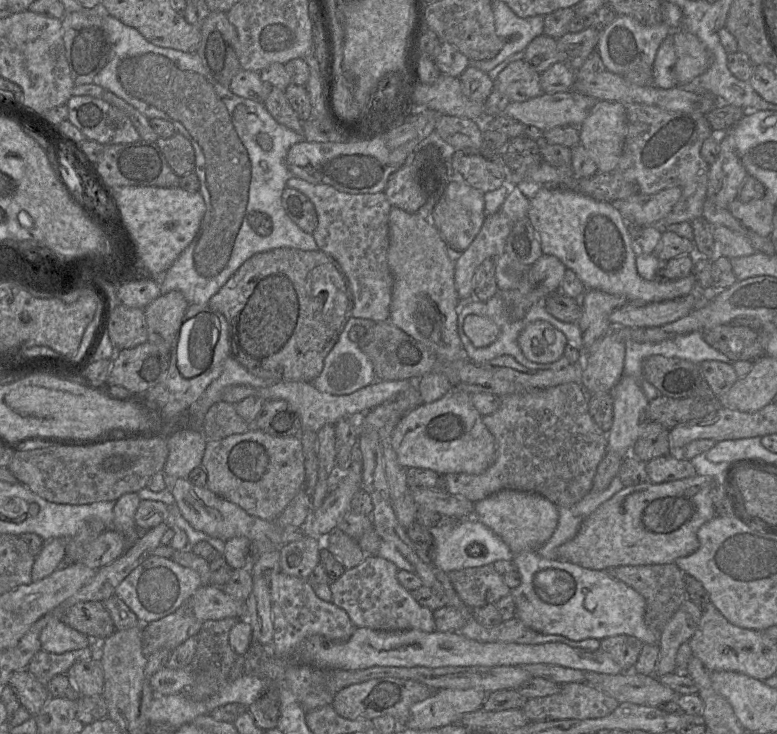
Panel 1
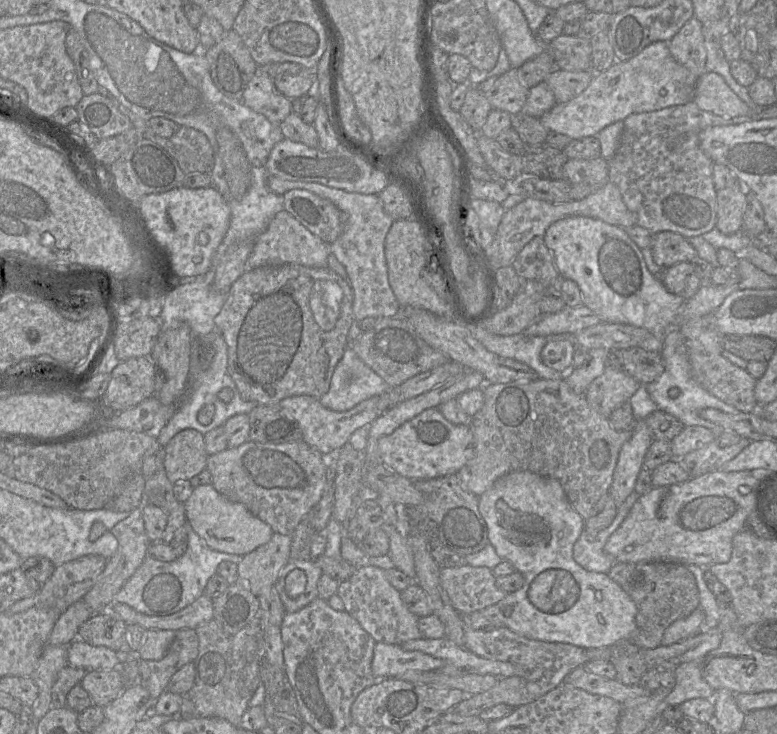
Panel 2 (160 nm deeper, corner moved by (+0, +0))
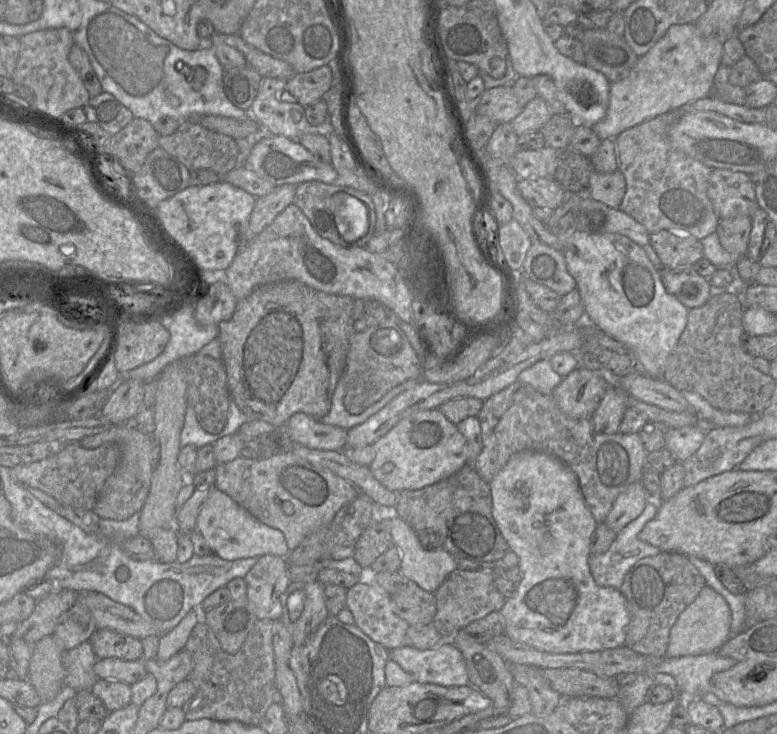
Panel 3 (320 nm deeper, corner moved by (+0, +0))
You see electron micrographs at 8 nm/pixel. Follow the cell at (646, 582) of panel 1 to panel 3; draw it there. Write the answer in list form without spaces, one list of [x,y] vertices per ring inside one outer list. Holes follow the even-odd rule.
[[[661,552],[639,560],[620,588],[630,614],[624,645],[650,658],[665,658],[672,626],[705,586],[704,577],[687,556]]]

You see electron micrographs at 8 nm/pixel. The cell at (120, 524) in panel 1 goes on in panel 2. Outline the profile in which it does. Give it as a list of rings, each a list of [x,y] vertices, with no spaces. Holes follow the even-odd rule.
[[[142,507],[130,512],[129,516],[117,523],[112,533],[118,540],[118,548],[115,554],[108,559],[104,571],[98,577],[93,587],[83,597],[84,602],[91,609],[92,613],[98,613],[109,609],[114,603],[114,597],[122,586],[140,567],[145,558],[149,555],[149,540],[145,523],[142,516]]]

